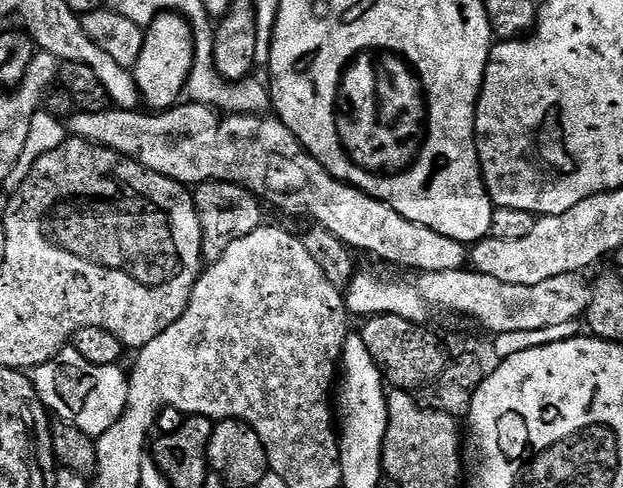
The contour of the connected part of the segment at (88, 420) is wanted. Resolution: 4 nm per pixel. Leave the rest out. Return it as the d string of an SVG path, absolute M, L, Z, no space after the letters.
M67 346L46 364L33 369L32 379L38 397L59 421L75 424L81 432L97 438L117 422L126 409L128 376L120 369L118 364L92 366L92 362L84 362L84 358L76 354L73 346Z

